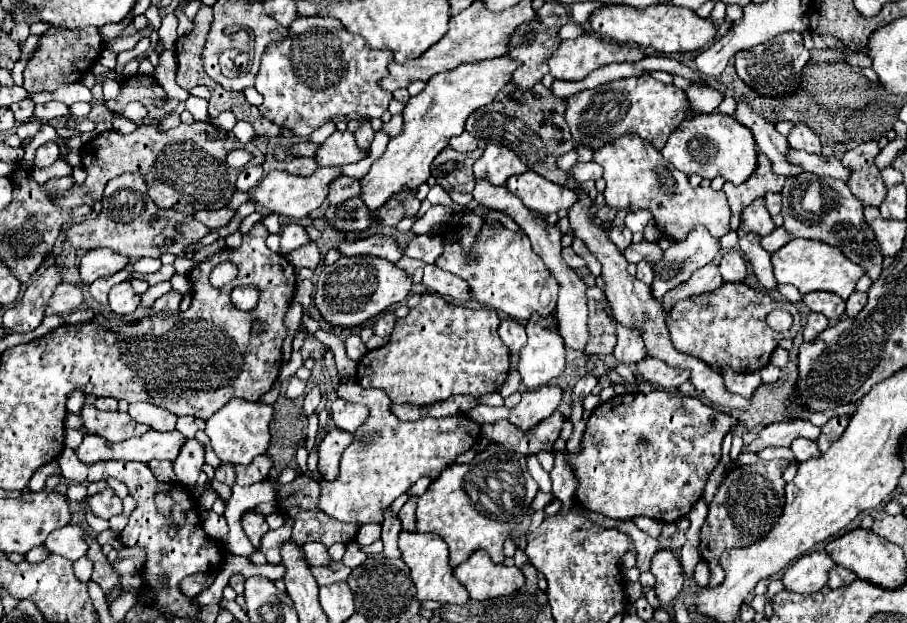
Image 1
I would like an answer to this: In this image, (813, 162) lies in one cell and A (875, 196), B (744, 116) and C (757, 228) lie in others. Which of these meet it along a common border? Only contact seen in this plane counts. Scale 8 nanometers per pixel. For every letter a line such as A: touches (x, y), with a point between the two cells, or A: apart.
A: touches (844, 167)
B: touches (791, 163)
C: apart

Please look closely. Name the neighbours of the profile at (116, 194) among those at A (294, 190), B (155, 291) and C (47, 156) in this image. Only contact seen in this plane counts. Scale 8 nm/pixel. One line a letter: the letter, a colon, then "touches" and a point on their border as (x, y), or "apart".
A: apart
B: apart
C: apart

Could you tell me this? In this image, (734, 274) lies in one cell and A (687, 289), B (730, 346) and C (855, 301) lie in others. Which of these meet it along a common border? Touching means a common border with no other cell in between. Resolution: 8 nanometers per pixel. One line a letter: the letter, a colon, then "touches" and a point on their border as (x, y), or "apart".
A: touches (720, 272)
B: touches (733, 281)
C: apart

